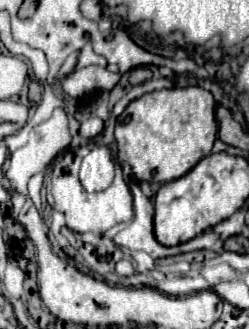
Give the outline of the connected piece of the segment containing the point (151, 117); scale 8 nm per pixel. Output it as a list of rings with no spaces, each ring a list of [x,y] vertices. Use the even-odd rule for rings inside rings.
[[[172,88],[144,94],[130,102],[116,124],[118,158],[126,162],[138,180],[170,182],[186,176],[202,158],[212,152],[216,140],[216,102],[204,88]]]

